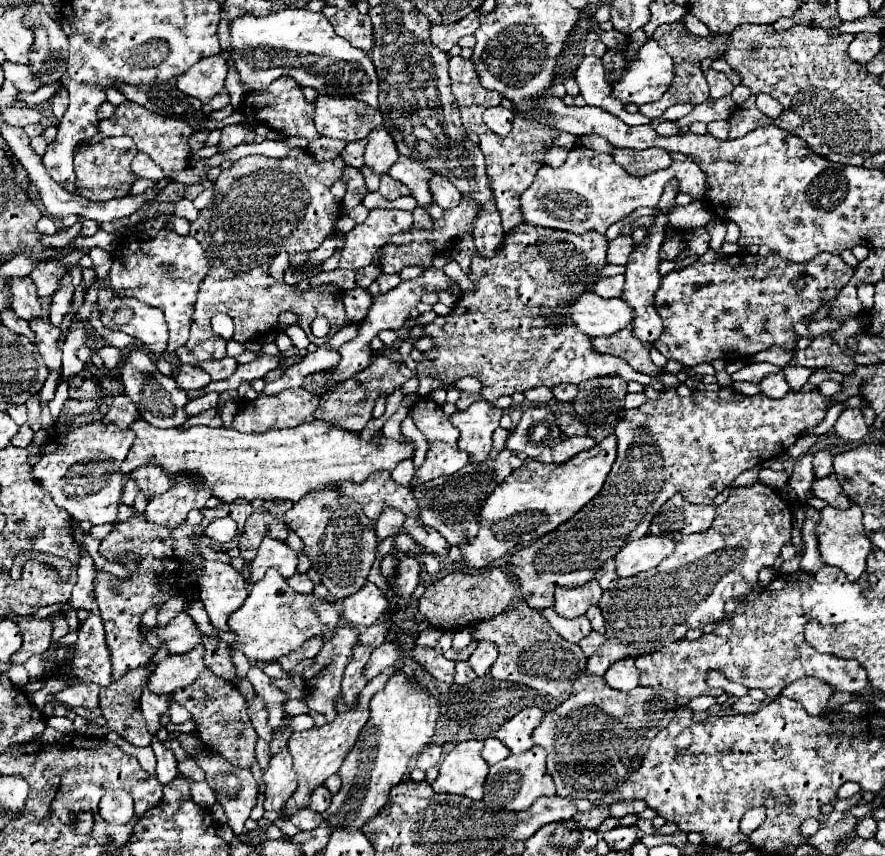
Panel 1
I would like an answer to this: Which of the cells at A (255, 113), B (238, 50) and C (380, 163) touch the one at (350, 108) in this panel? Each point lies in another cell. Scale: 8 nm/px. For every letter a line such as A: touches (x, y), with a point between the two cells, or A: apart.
A: touches (314, 119)
B: touches (348, 96)
C: touches (373, 128)

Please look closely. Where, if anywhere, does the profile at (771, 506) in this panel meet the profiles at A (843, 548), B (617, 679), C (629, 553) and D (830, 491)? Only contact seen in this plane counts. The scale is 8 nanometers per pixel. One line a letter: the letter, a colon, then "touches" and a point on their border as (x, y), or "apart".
A: apart
B: touches (616, 662)
C: touches (649, 568)
D: apart

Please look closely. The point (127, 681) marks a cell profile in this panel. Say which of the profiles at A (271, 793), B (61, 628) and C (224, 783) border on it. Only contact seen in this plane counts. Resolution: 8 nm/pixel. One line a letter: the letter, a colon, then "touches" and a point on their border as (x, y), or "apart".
A: apart
B: apart
C: apart

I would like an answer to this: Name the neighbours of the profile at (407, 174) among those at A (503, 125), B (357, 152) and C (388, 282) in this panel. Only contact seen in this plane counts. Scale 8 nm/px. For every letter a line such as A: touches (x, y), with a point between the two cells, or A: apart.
A: apart
B: apart
C: apart

